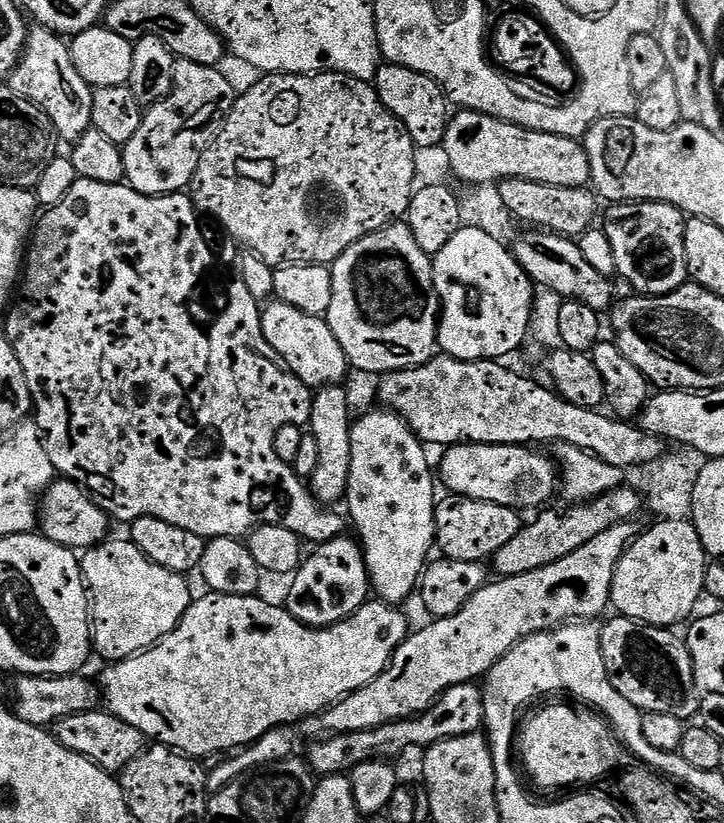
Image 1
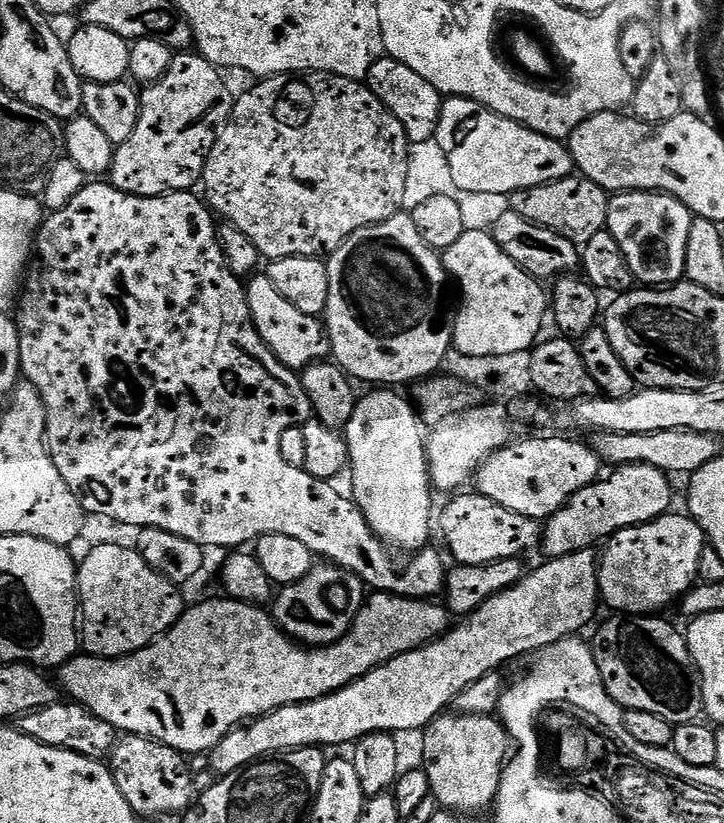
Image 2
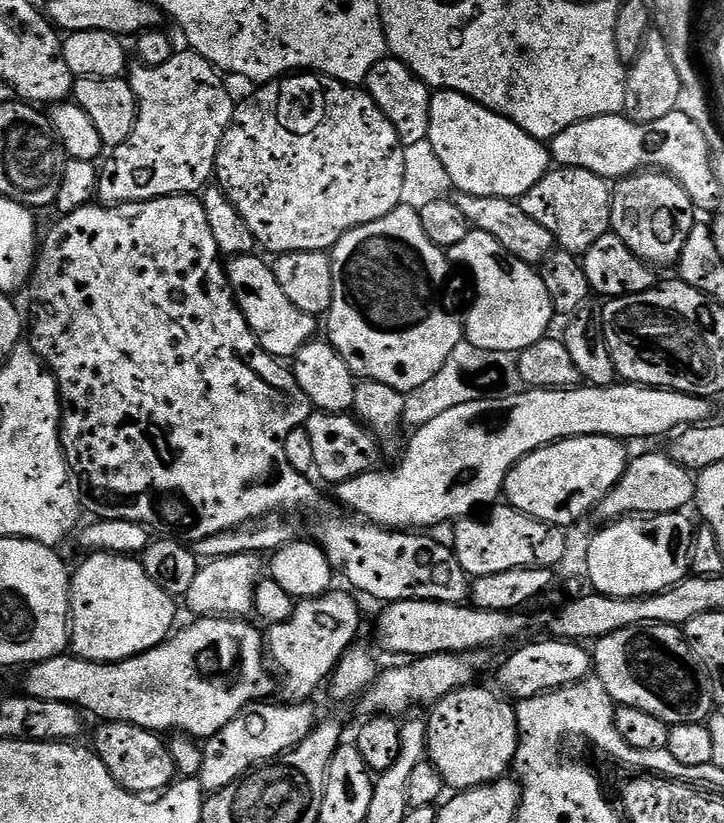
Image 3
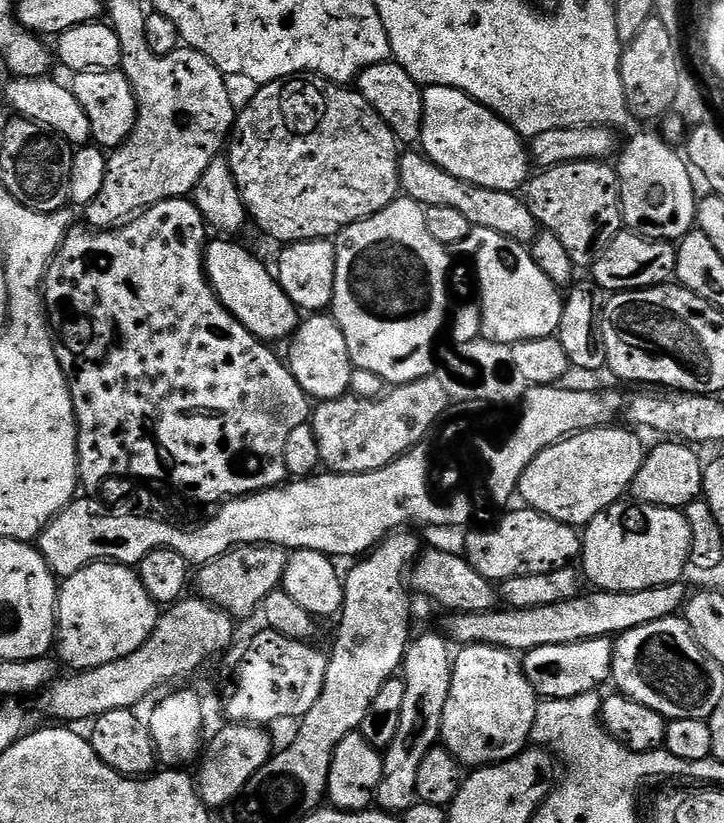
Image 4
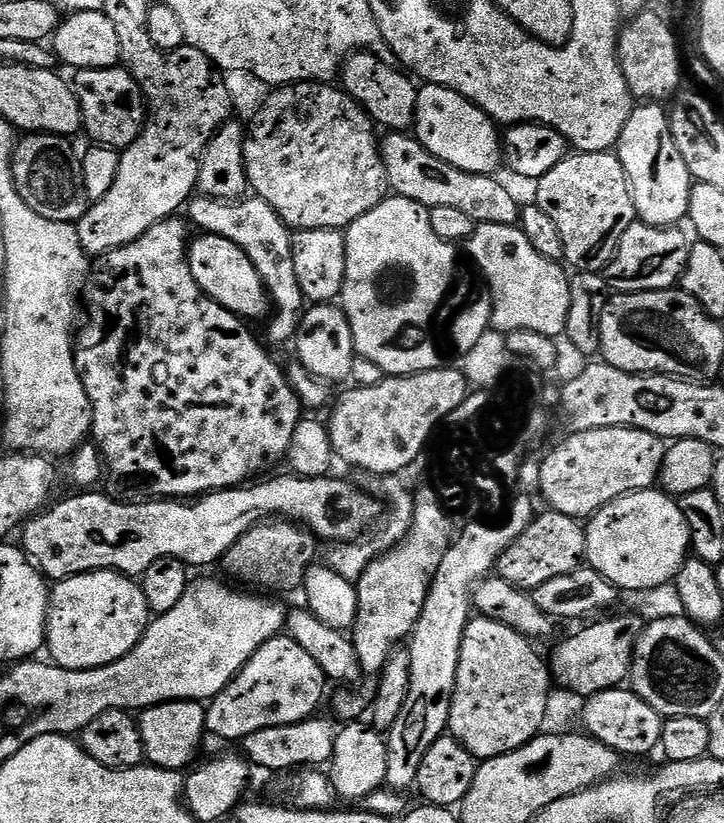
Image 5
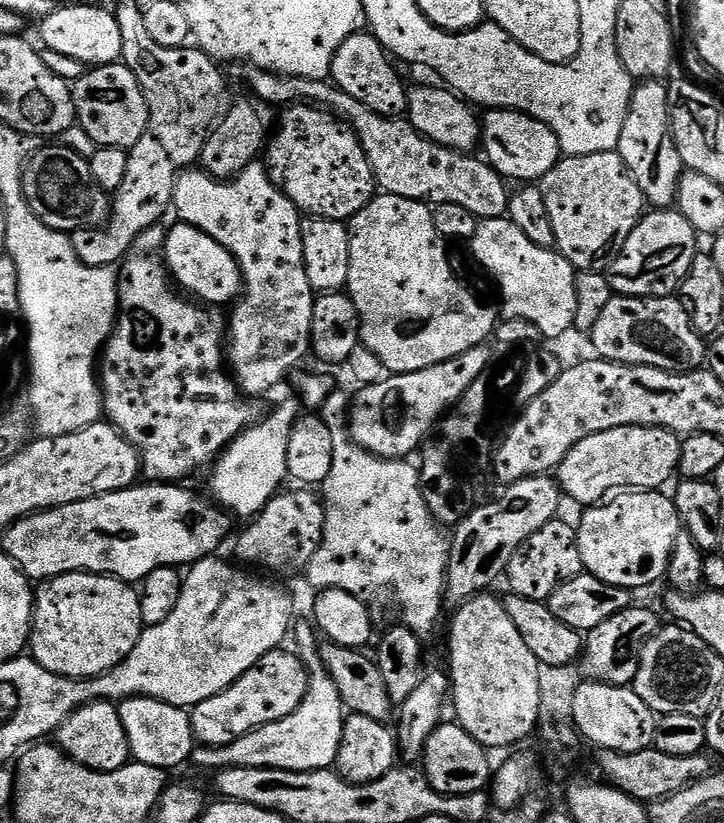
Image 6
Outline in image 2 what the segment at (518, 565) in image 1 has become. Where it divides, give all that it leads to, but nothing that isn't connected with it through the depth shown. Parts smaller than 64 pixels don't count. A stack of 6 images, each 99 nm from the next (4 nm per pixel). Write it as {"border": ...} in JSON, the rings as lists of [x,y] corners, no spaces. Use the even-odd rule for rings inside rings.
{"border":[[[622,464],[590,486],[578,490],[566,506],[548,517],[542,528],[545,557],[557,560],[575,552],[595,549],[608,537],[627,528],[649,524],[659,516],[667,516],[672,508],[672,484],[669,473],[645,464]]]}

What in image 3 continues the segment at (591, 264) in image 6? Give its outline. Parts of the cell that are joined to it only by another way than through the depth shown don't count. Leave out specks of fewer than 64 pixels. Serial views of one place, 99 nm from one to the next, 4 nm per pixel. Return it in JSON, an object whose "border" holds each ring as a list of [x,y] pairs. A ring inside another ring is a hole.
{"border":[[[556,166],[538,182],[534,182],[534,186],[526,190],[518,203],[522,210],[526,210],[526,214],[530,214],[530,218],[534,218],[534,222],[538,222],[538,226],[546,226],[546,230],[550,230],[559,247],[582,254],[590,250],[590,246],[594,246],[594,242],[598,242],[598,238],[602,238],[602,234],[609,232],[612,227],[612,190],[613,185],[609,181],[590,170]]]}

